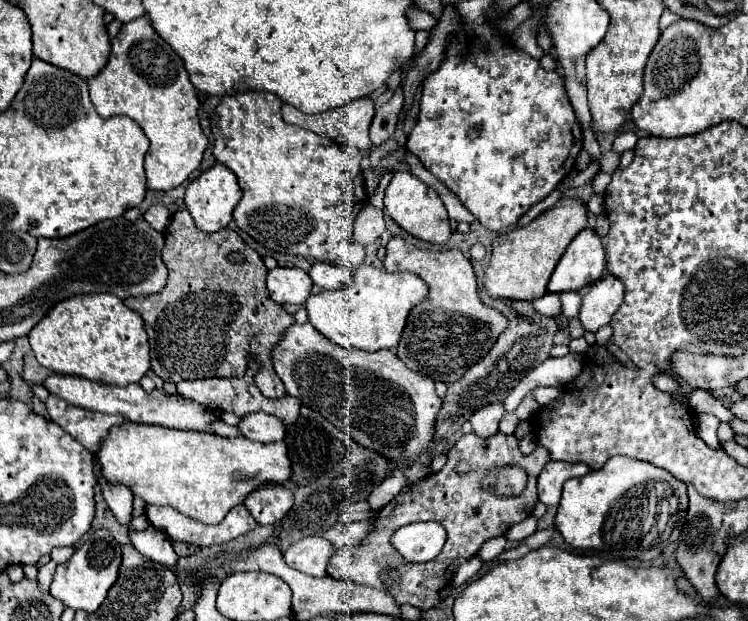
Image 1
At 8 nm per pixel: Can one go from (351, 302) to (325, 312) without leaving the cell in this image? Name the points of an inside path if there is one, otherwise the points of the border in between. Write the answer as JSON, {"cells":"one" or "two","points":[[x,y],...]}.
{"cells":"one","points":[[342,306]]}

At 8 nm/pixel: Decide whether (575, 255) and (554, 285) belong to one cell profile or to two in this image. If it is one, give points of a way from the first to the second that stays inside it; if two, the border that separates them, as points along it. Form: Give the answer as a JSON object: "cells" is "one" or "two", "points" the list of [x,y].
{"cells":"one","points":[[570,269]]}

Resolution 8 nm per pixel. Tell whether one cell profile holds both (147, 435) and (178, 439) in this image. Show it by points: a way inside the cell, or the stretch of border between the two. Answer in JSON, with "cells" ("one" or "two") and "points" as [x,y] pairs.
{"cells":"one","points":[[164,444]]}

